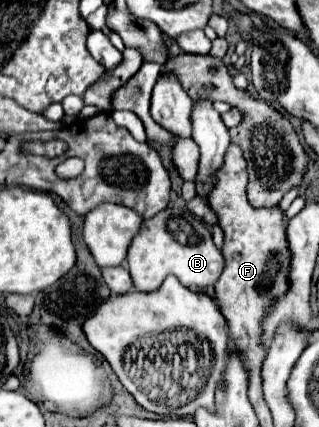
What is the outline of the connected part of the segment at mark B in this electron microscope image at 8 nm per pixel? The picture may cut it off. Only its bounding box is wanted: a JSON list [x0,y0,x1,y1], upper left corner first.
[127,208,223,292]

